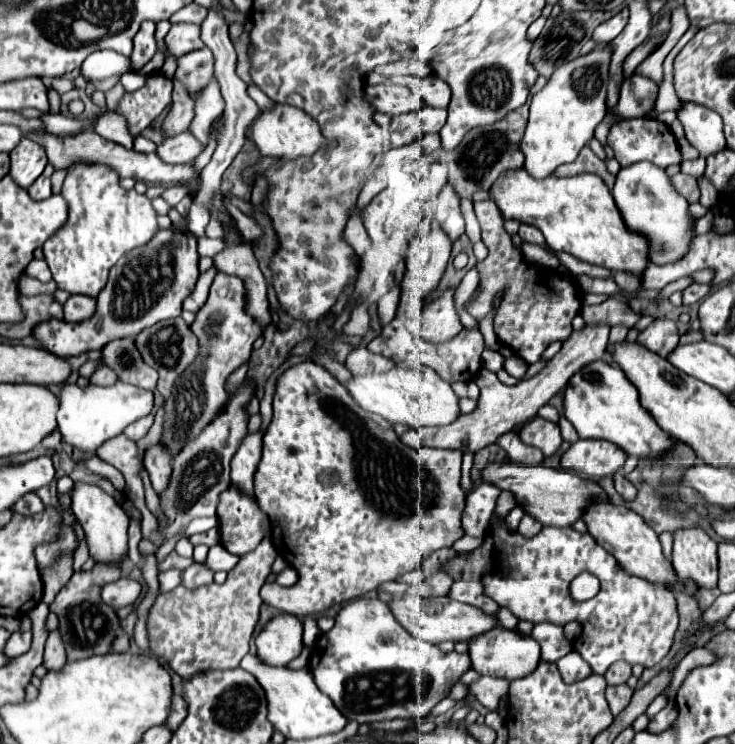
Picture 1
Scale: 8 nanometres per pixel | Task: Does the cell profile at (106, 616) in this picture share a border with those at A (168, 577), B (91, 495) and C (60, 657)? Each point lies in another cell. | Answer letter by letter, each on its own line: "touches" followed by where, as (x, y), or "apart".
A: apart
B: touches (110, 560)
C: touches (63, 643)

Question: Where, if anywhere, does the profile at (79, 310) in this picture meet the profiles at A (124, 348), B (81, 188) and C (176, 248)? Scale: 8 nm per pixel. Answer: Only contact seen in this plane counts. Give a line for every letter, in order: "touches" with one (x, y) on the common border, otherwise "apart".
A: apart
B: touches (83, 294)
C: touches (83, 320)

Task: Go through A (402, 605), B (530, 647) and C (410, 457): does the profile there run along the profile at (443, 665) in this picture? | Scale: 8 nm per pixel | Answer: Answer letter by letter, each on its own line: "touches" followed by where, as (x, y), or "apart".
A: touches (406, 628)
B: touches (470, 660)
C: touches (356, 598)

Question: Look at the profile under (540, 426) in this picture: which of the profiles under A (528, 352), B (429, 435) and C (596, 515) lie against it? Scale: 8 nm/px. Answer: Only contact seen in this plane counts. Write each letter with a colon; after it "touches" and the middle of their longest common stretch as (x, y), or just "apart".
A: apart
B: touches (530, 419)
C: apart

